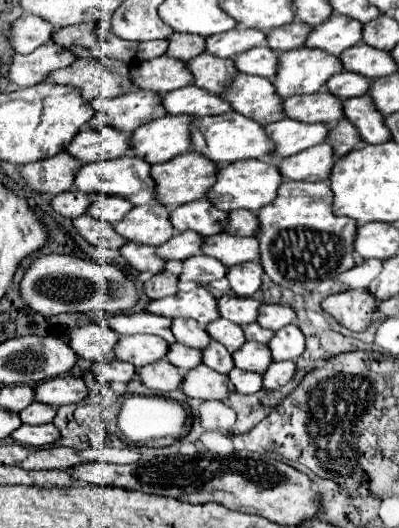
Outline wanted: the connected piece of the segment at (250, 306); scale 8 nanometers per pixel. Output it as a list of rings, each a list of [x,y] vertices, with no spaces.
[[[223,295],[219,299],[219,311],[221,317],[237,323],[237,325],[249,325],[257,321],[261,301],[253,297],[237,297],[237,295]]]

